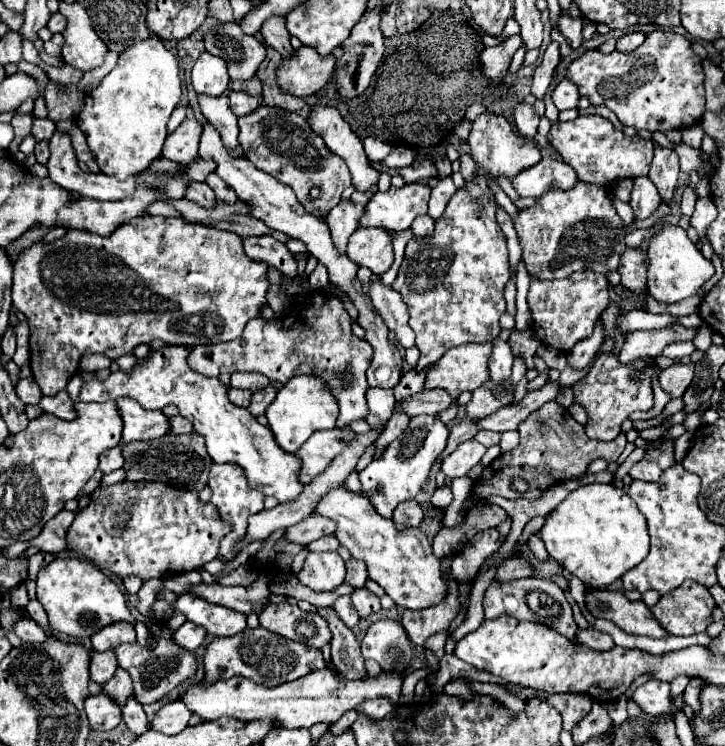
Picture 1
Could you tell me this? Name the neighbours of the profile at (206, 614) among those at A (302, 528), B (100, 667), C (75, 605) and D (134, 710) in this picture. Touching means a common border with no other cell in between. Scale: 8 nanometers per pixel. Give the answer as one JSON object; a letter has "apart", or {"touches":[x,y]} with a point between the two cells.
{"A":"apart","B":"apart","C":"apart","D":"apart"}

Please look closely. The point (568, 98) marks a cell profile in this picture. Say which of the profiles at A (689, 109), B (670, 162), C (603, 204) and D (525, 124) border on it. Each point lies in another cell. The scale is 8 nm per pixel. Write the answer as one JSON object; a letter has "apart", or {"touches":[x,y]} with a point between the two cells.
{"A":{"touches":[574,84]},"B":"apart","C":"apart","D":"apart"}

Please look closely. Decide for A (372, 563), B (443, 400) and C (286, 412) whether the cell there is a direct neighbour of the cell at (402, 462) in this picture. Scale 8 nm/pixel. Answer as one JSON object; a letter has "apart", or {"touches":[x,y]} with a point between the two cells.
{"A":{"touches":[374,507]},"B":{"touches":[424,414]},"C":"apart"}

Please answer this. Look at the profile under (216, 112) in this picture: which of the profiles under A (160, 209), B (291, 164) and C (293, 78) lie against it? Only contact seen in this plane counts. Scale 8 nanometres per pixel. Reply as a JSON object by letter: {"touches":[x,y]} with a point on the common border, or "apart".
{"A":"apart","B":{"touches":[238,132]},"C":"apart"}

